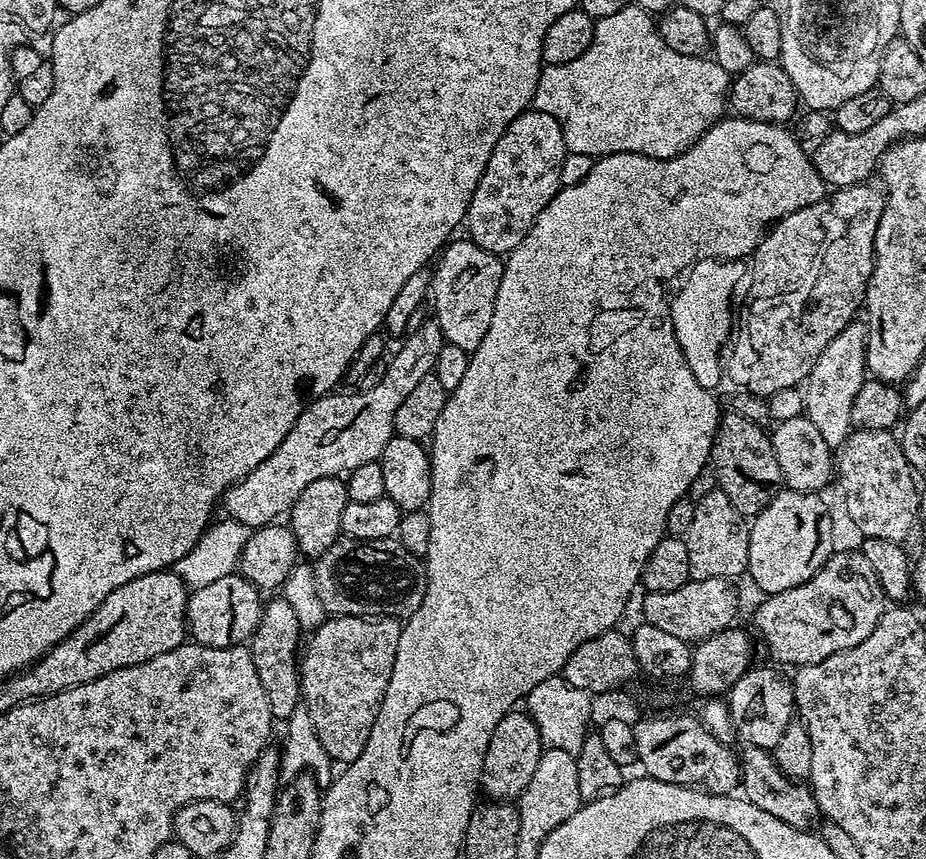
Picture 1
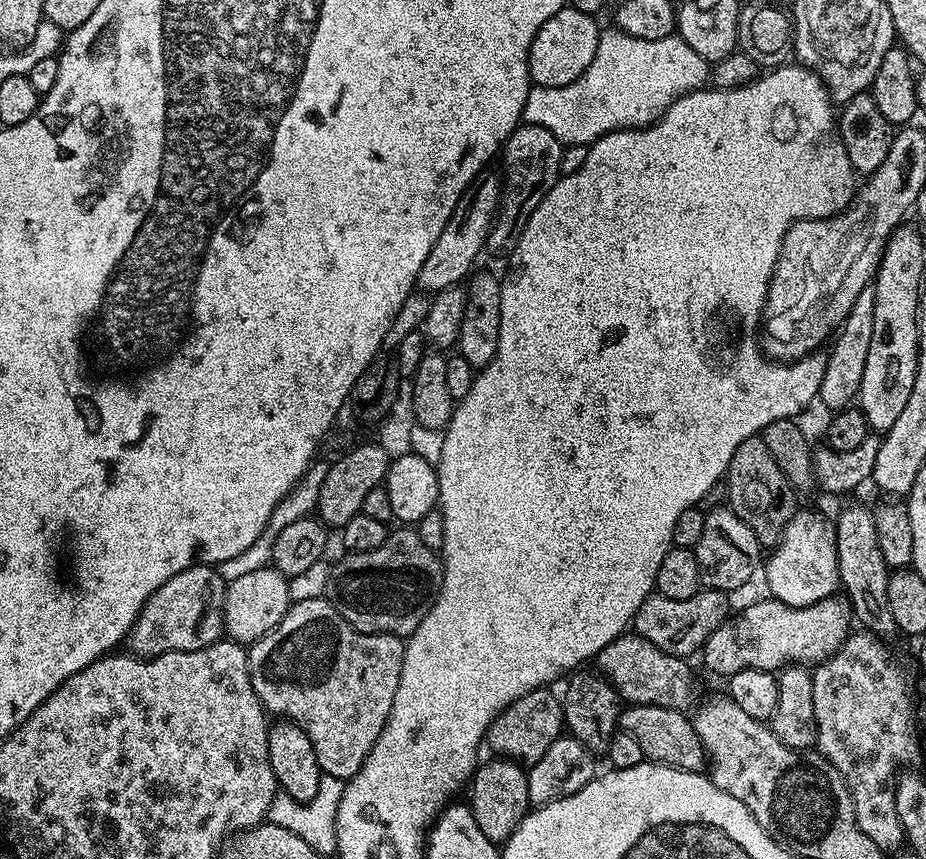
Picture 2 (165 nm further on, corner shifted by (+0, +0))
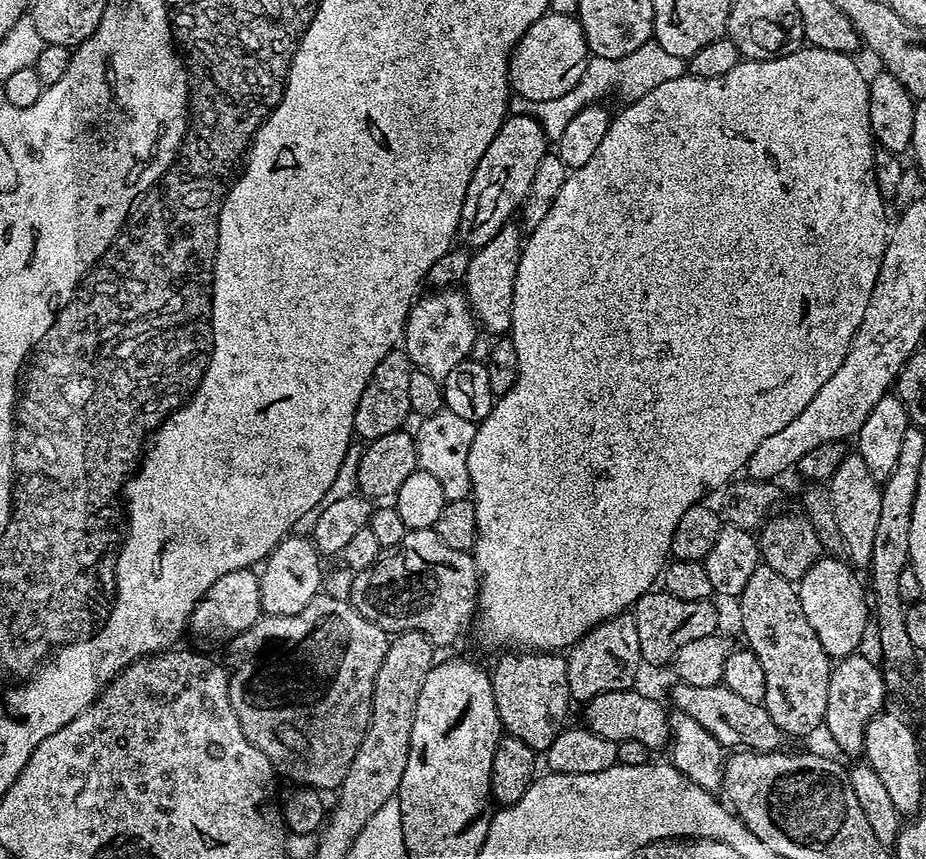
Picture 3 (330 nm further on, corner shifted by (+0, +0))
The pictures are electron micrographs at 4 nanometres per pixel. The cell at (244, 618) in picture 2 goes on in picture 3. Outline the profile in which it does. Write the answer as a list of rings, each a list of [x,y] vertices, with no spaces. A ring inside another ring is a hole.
[[[296,535],[285,536],[284,541],[268,555],[259,569],[260,610],[265,616],[298,614],[310,606],[315,596],[321,595],[320,583],[324,580],[324,572],[320,569],[322,557],[307,535]]]

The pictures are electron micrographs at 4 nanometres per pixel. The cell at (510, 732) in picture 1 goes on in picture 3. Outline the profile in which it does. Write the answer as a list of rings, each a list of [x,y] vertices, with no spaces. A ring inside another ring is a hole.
[[[524,650],[519,654],[521,656],[502,657],[496,669],[491,669],[494,702],[501,729],[507,735],[522,738],[536,753],[544,754],[569,723],[568,707],[574,704],[570,681],[566,678],[568,662],[555,652]]]

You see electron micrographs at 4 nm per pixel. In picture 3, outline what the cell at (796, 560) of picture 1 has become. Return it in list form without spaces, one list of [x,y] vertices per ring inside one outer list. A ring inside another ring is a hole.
[[[828,554],[816,560],[798,581],[802,610],[810,626],[814,626],[814,634],[818,634],[818,642],[822,642],[829,658],[853,655],[864,640],[864,631],[870,628],[870,600],[865,585],[864,588],[860,585],[855,574],[851,563]]]

